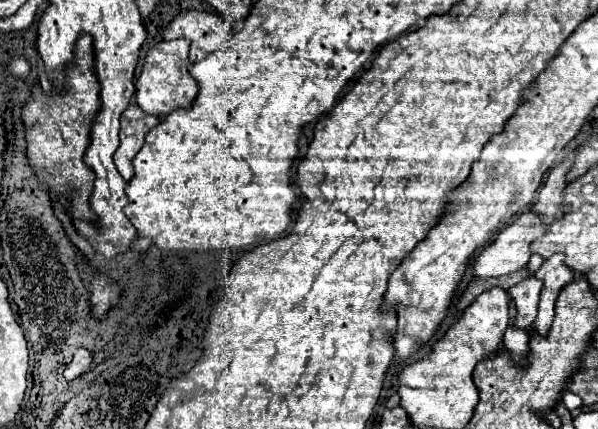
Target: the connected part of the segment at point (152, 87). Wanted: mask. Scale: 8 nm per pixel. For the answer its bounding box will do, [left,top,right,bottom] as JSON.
[136,39,198,119]

